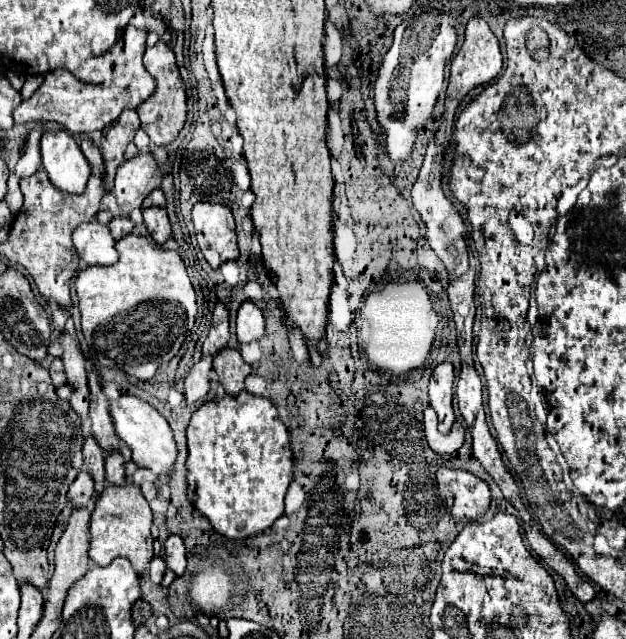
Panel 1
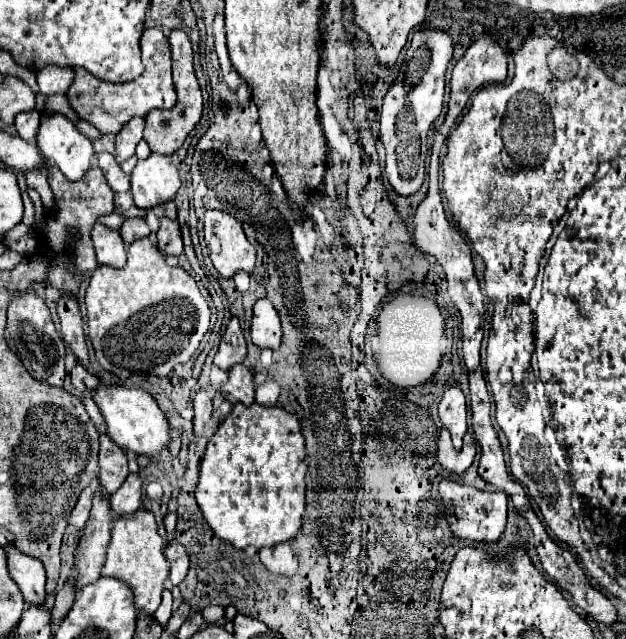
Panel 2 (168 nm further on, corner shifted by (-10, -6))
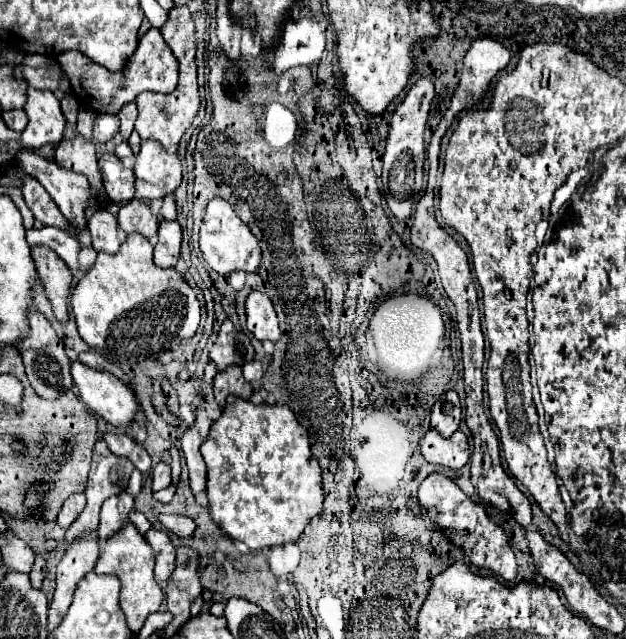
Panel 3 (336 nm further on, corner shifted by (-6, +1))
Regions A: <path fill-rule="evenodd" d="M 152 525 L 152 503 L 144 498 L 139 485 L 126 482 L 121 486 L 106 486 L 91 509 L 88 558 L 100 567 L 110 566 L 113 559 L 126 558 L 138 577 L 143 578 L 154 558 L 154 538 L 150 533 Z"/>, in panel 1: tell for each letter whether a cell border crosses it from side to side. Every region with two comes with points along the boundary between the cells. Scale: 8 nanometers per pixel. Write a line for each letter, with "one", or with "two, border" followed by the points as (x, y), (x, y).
A: one

